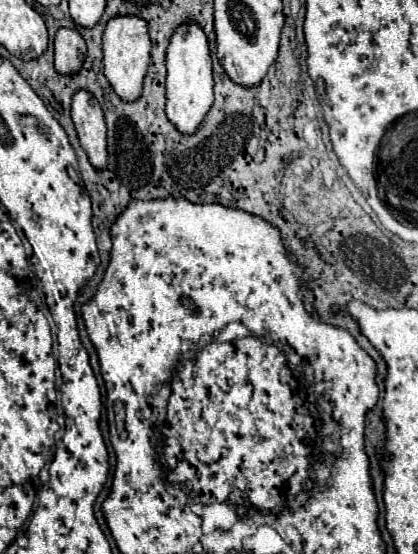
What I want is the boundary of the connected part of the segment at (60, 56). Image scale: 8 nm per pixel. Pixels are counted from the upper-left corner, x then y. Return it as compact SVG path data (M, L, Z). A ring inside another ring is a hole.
M59 28L55 34L55 70L77 72L85 60L85 40L75 28Z

